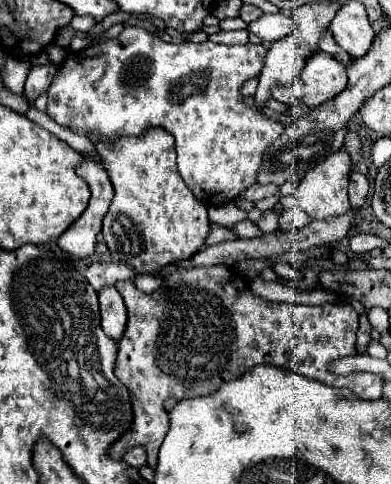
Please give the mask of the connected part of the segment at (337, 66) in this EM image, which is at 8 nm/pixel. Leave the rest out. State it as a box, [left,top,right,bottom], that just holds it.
[271,51,347,109]

